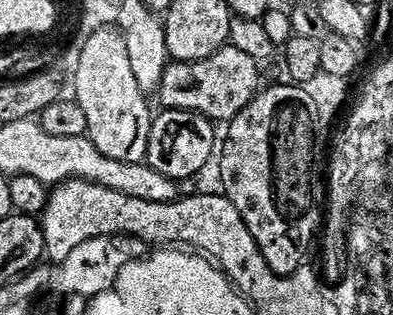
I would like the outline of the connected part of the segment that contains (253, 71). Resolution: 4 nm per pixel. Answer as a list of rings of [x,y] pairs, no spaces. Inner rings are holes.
[[[233,46],[222,47],[217,53],[192,63],[168,63],[161,78],[157,98],[168,111],[192,111],[223,125],[235,119],[250,105],[261,90],[260,64]]]

